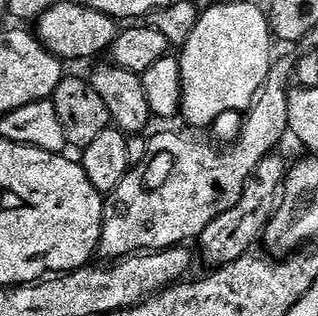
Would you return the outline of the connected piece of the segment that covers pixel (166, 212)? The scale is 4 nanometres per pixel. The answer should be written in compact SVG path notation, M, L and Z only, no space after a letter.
M277 58L268 70L268 80L261 87L255 103L248 108L243 116L244 124L240 127L240 136L229 145L225 151L219 151L211 147L204 139L199 139L199 134L191 130L184 131L160 131L154 134L148 141L146 161L129 167L126 177L118 181L118 185L107 192L102 213L102 233L100 234L99 258L104 261L125 259L127 255L139 255L149 251L165 251L171 247L188 245L199 240L202 229L214 221L222 213L234 209L244 192L244 186L248 184L248 178L254 173L254 169L266 156L277 150L276 146L285 138L289 138L290 132L290 101L288 92L294 83L296 74L296 59Z

